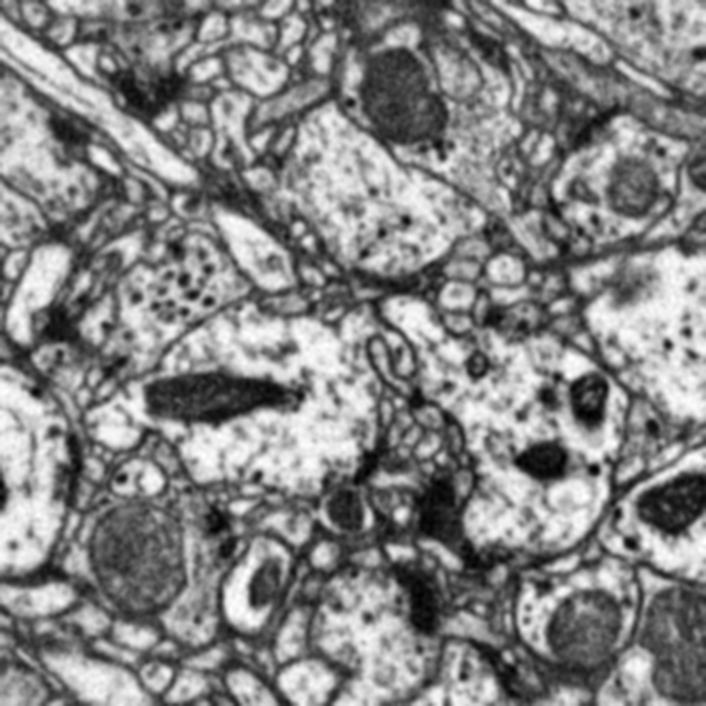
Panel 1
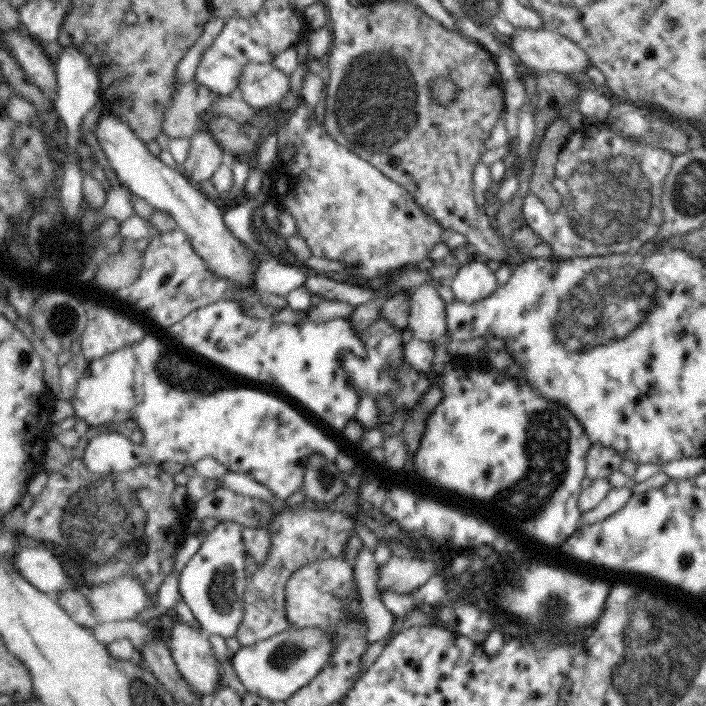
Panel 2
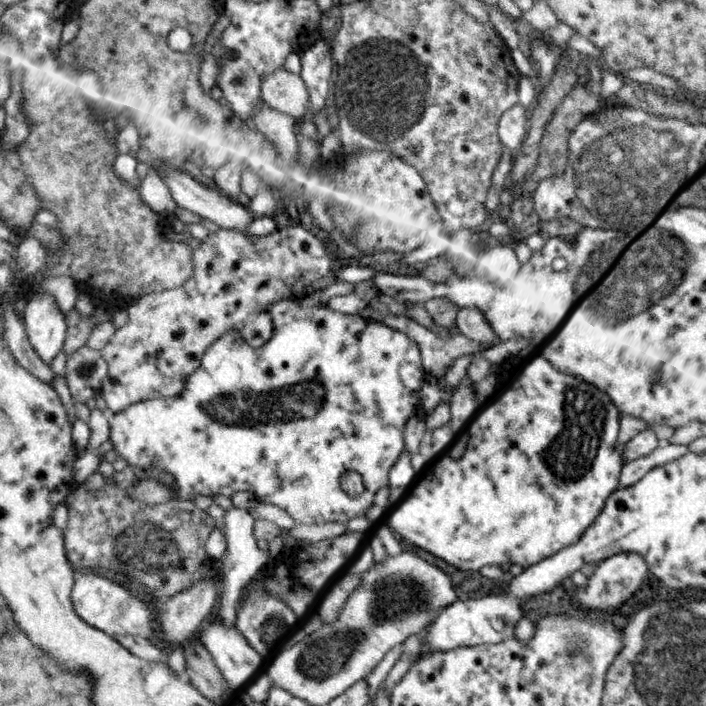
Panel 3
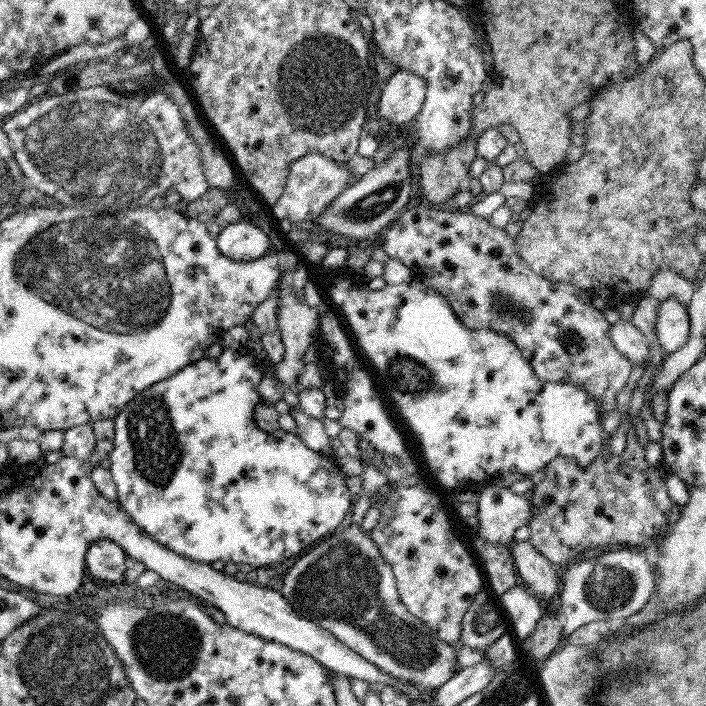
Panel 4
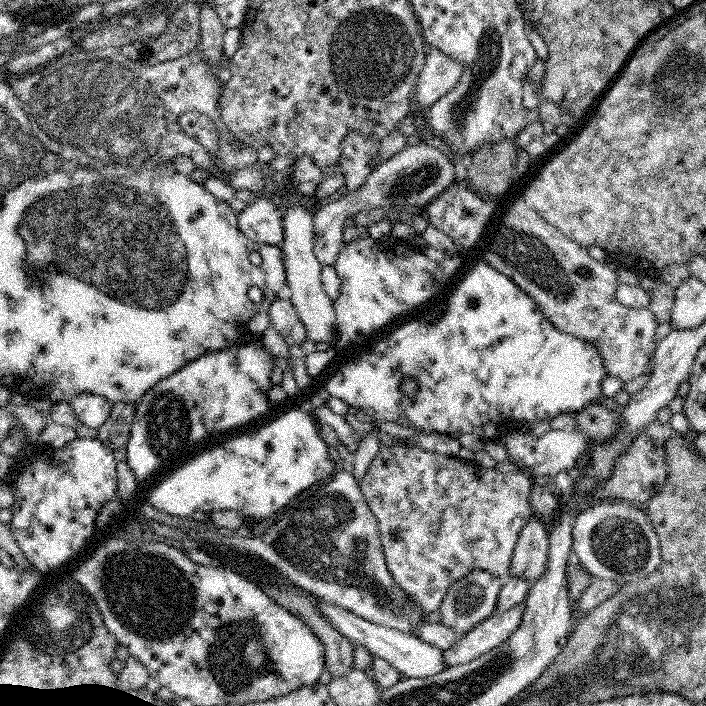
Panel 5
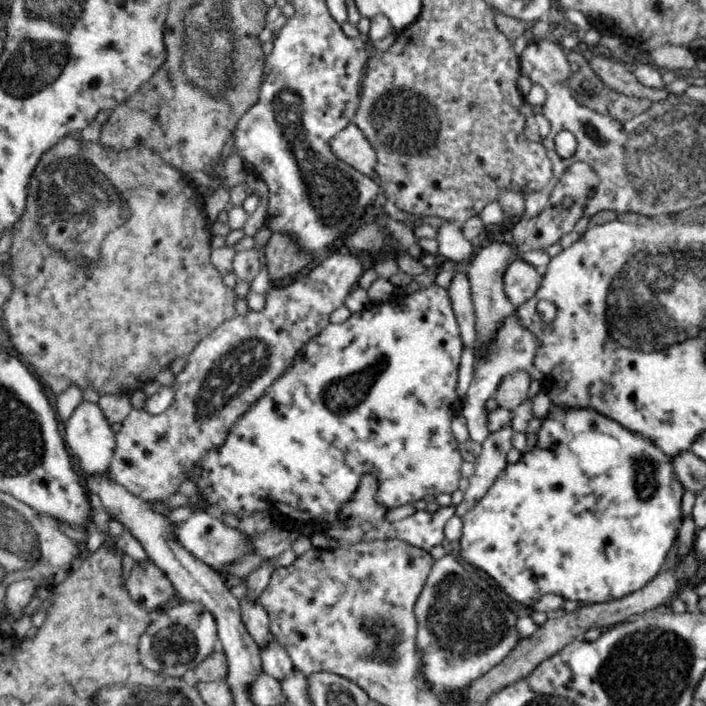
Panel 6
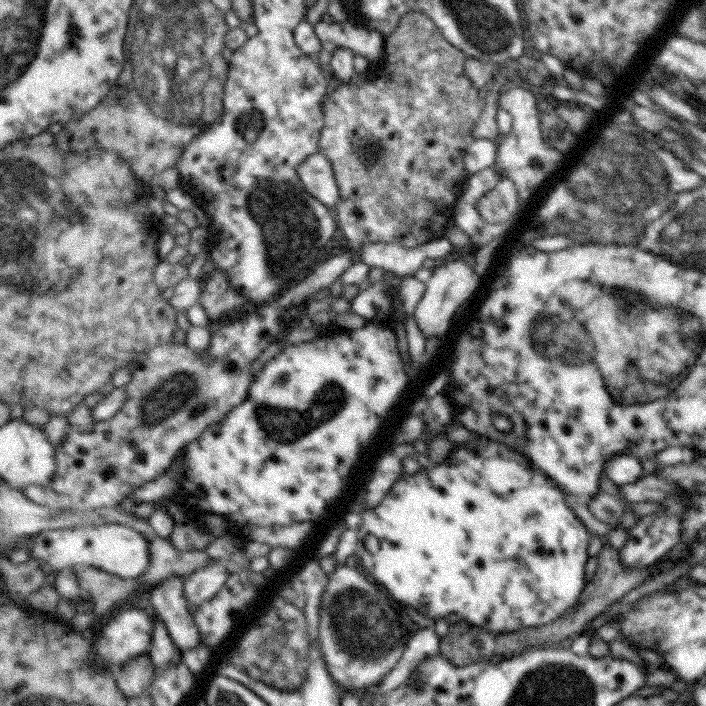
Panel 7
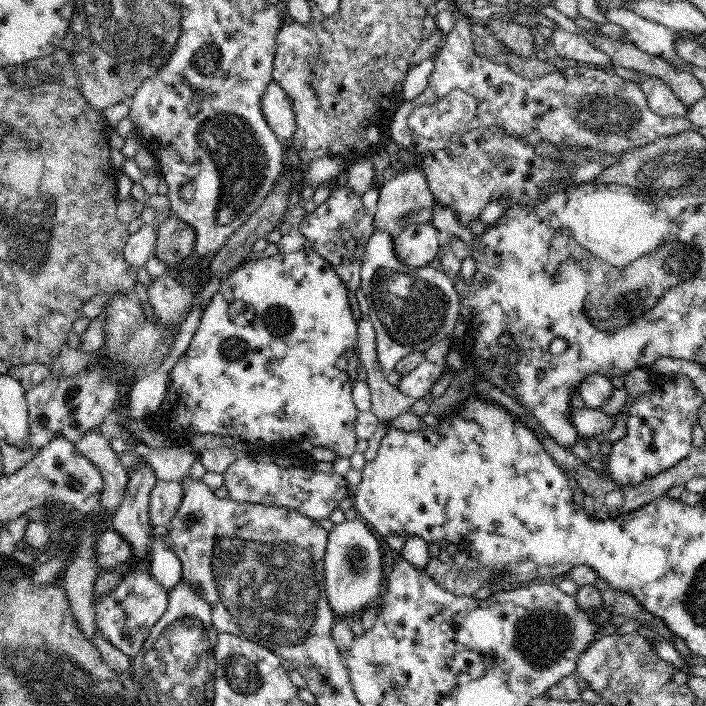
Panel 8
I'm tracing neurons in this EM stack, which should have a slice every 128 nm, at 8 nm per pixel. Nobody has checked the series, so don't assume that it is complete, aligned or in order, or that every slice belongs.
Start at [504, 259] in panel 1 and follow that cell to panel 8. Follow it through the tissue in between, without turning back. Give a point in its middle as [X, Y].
[417, 245]

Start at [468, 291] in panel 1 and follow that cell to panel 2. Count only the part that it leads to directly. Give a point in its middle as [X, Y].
[428, 315]

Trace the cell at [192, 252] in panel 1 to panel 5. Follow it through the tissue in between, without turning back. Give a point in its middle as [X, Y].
[569, 290]

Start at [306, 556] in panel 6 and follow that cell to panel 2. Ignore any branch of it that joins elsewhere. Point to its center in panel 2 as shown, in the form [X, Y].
[299, 536]

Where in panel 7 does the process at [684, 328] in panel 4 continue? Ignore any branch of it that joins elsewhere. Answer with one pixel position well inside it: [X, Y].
[23, 453]

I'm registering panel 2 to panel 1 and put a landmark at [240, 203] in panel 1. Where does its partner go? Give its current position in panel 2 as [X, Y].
[216, 209]

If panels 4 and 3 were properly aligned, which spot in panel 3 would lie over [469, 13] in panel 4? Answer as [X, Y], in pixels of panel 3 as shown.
[225, 21]

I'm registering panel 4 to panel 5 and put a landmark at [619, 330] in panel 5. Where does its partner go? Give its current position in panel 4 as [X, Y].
[605, 375]

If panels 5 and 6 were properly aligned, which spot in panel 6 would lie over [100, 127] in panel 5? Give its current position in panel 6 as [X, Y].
[678, 180]

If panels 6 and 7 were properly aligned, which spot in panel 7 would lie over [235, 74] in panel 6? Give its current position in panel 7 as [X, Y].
[194, 90]

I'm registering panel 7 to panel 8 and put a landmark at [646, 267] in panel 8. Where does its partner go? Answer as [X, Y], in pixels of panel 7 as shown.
[667, 336]

